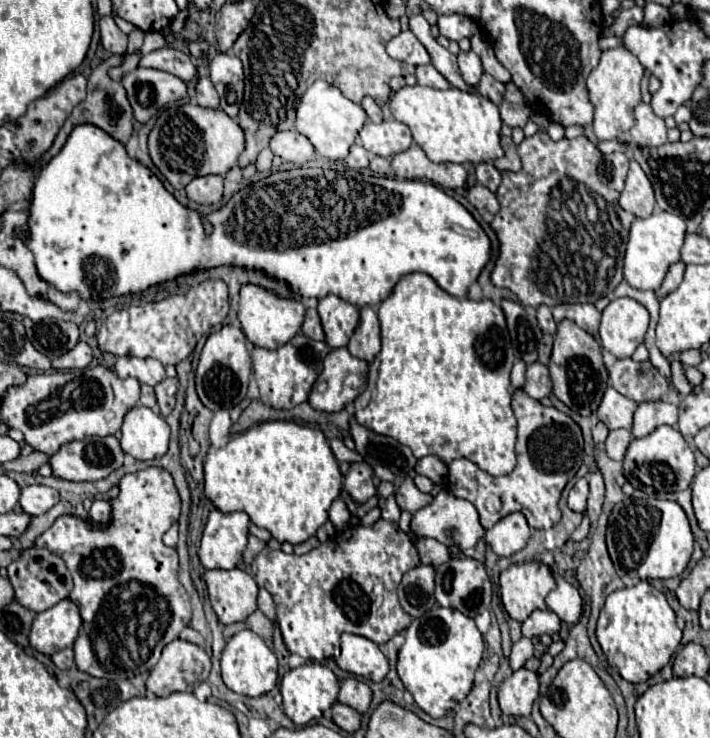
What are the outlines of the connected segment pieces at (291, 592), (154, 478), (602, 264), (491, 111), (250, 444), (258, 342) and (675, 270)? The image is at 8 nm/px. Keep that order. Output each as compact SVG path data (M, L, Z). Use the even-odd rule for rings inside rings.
M380 518L372 526L352 526L344 532L338 532L330 540L312 548L308 554L286 554L282 550L270 550L268 546L260 550L252 562L252 574L260 588L266 588L276 604L276 622L282 630L284 644L290 652L306 660L337 659L340 656L340 637L344 632L370 638L376 644L388 642L396 632L404 630L412 618L402 610L396 594L396 586L402 576L420 564L418 550L412 538L400 530L396 522Z
M146 468L126 474L118 482L118 488L118 498L110 500L112 522L106 528L94 528L88 524L88 520L76 516L62 516L36 542L38 548L46 548L60 556L74 578L70 600L80 608L82 614L82 630L74 642L76 666L90 676L108 680L126 680L152 670L158 662L158 640L170 640L174 634L168 630L172 630L172 626L180 626L182 630L190 624L192 616L190 598L176 578L178 554L174 548L168 548L162 542L162 536L170 530L180 514L180 496L174 480L162 468Z
M538 130L532 138L522 140L522 144L518 146L518 156L522 160L522 170L516 174L502 174L502 182L500 182L498 192L496 192L496 198L500 202L500 212L492 220L492 228L500 240L500 256L498 256L496 266L492 270L494 286L508 288L510 292L514 292L518 296L518 300L522 304L534 306L534 308L540 304L546 304L552 308L552 306L558 306L562 302L590 302L590 304L594 304L598 298L612 294L614 288L622 282L622 260L624 260L624 250L626 250L626 242L628 242L628 230L630 230L634 216L620 208L620 204L618 204L620 194L616 190L610 190L608 186L604 186L600 182L596 168L598 168L598 162L602 158L602 152L598 150L598 146L594 142L590 142L586 136L578 136L574 140L562 138L562 140L554 142L554 140L550 140L550 136L544 130Z
M404 86L390 96L392 116L412 130L414 142L432 162L490 162L504 154L500 146L500 112L488 98L478 92L462 92L458 88L434 90L426 86Z
M274 420L262 422L232 438L222 448L210 448L204 460L206 496L222 512L246 512L258 528L266 528L280 544L306 542L328 520L330 504L340 496L342 474L338 462L330 450L328 440L318 428L298 422Z
M244 284L240 288L238 320L242 324L242 330L244 330L246 338L254 346L268 348L268 350L284 346L300 330L300 326L304 322L304 314L306 314L306 308L300 300L282 298L282 296L274 294L272 290L266 290L266 288L260 288L260 286L254 286L254 284Z
M678 262L678 264L670 266L670 270L668 270L664 282L662 282L662 286L656 290L658 300L662 300L666 294L674 292L674 290L680 286L680 282L682 282L682 274L684 274L684 262Z

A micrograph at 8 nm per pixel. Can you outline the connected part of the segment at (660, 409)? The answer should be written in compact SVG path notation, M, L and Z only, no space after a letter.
M642 402L638 404L634 412L634 424L632 434L634 438L642 438L650 432L654 432L662 424L676 424L678 422L678 406L670 402Z

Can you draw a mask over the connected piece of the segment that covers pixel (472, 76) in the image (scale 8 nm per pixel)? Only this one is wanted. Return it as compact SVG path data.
M470 50L470 52L460 52L460 54L458 54L458 66L460 66L460 74L462 74L464 82L466 82L468 86L472 86L472 88L478 86L484 68L482 68L480 58L474 54L474 50Z

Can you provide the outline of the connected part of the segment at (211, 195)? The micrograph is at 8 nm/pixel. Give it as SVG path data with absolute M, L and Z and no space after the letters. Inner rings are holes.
M206 176L206 178L194 178L186 186L186 196L192 202L198 202L202 206L212 206L222 200L222 176Z

